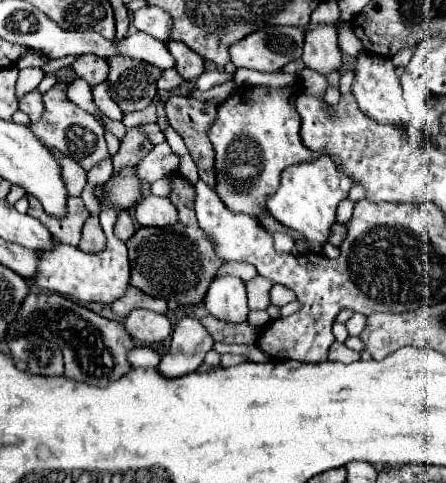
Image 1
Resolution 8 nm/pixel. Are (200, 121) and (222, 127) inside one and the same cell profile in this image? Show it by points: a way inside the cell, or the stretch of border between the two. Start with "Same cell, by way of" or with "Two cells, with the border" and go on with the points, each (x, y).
Two cells, with the border (214, 189), (215, 151), (213, 150), (213, 145), (211, 144), (209, 137), (207, 136), (207, 130), (215, 121), (218, 105)

